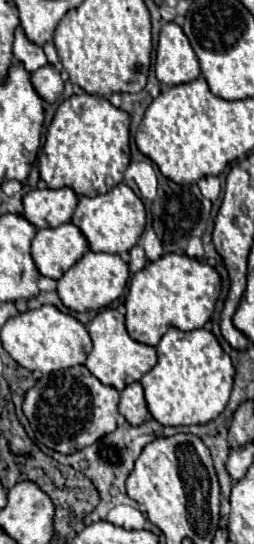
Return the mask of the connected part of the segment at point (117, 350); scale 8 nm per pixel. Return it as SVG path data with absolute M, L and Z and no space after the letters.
M105 309L97 313L93 321L87 323L87 331L93 339L93 349L87 355L85 367L103 383L113 385L117 391L123 391L127 385L139 381L155 363L157 363L157 351L153 347L147 347L143 343L135 343L125 329L125 317L115 309Z

